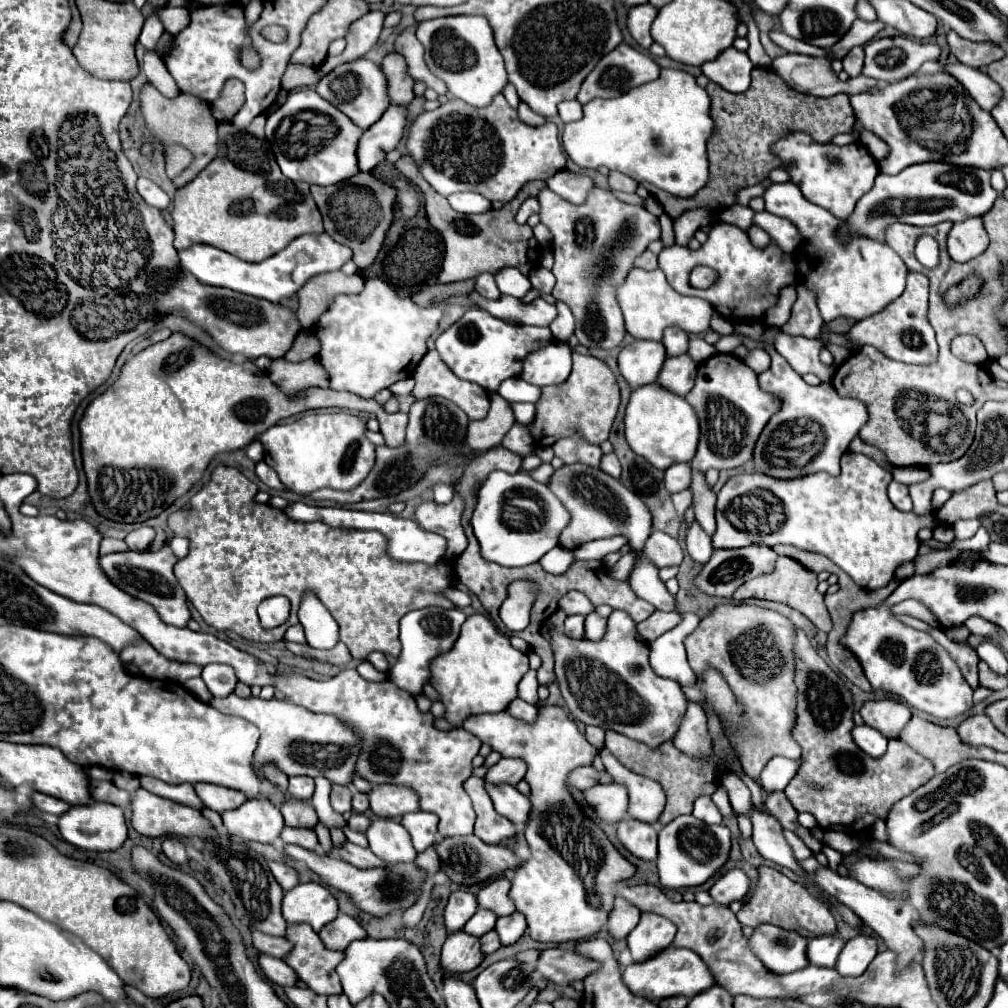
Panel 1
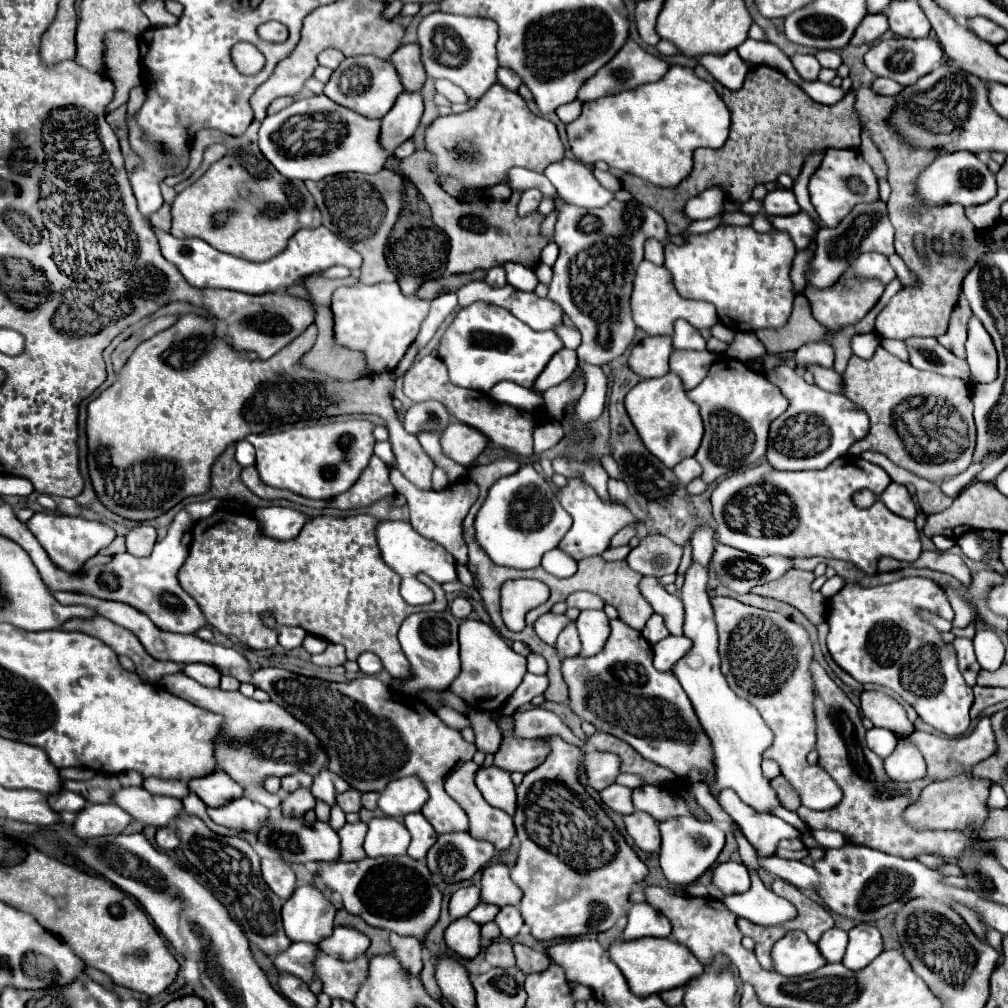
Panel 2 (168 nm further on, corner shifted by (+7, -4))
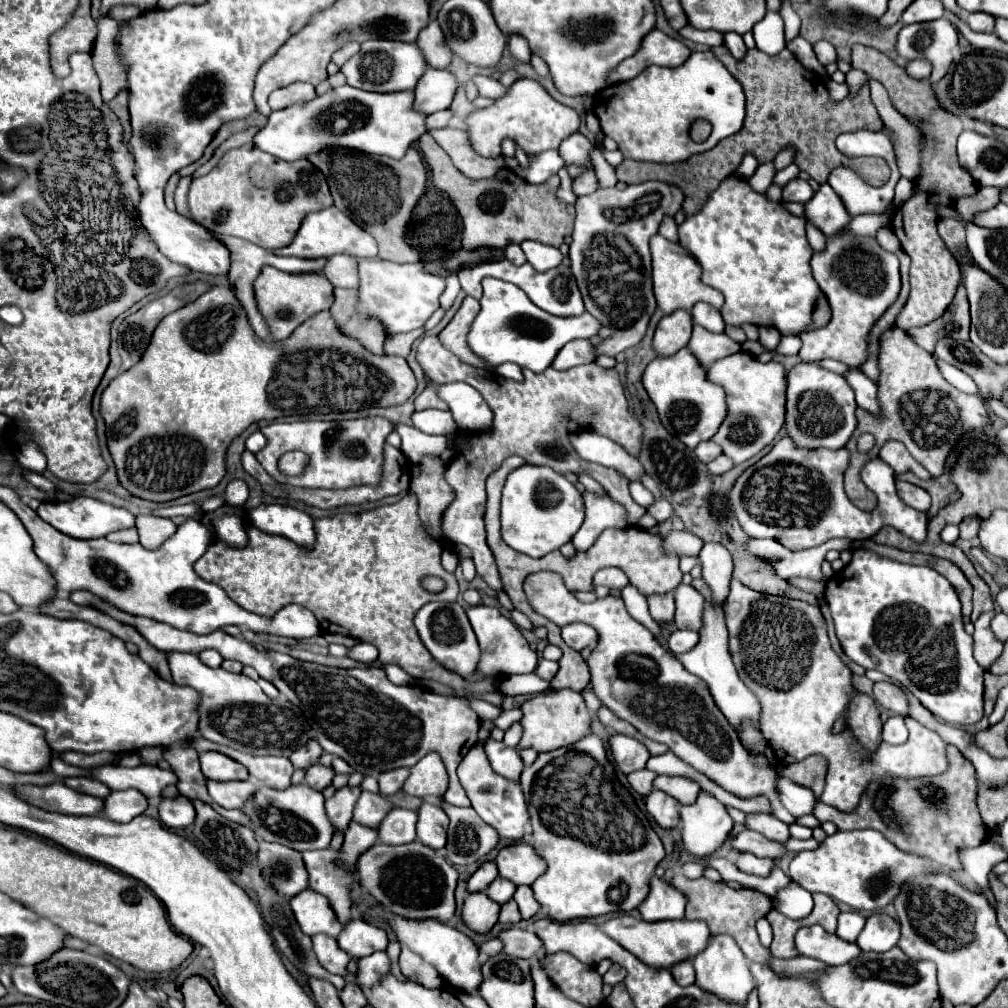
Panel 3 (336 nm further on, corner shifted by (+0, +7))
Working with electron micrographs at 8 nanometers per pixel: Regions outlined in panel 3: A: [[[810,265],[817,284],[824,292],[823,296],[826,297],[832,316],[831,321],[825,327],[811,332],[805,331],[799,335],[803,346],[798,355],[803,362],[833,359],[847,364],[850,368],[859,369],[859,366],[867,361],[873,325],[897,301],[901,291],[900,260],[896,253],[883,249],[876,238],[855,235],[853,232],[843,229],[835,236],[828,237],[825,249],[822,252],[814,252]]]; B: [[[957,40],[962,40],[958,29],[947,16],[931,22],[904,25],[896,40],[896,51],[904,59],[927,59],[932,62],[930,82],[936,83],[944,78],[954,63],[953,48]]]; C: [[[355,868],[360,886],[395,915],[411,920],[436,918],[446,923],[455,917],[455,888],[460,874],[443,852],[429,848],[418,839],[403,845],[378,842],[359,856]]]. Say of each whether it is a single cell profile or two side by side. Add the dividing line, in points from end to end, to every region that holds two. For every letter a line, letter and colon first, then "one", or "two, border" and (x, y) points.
A: one
B: one
C: one

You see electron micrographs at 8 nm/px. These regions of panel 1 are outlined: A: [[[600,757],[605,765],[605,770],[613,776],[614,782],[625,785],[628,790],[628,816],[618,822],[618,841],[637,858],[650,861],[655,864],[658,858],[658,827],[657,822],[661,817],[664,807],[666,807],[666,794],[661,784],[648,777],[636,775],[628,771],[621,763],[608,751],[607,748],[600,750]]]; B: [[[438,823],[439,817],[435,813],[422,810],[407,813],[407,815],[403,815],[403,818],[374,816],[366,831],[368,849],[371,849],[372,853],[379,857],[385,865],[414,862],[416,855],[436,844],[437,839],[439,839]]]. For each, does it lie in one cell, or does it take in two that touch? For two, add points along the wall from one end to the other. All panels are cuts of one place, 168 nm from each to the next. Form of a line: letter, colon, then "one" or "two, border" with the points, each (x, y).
A: two, border (628, 816), (642, 820), (656, 825)
B: two, border (400, 818), (399, 822), (407, 831), (411, 839), (411, 845), (418, 853)

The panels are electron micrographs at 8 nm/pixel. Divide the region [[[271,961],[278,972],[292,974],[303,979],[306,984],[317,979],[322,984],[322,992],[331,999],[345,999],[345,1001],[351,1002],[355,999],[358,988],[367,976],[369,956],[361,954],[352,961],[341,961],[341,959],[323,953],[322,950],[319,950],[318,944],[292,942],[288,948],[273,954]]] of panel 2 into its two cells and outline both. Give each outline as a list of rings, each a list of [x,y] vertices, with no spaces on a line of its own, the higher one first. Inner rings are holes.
[[[292,942],[288,948],[273,954],[271,961],[278,972],[292,974],[309,984],[314,978],[312,960],[318,950],[318,944]]]
[[[318,950],[312,960],[313,979],[320,981],[322,992],[331,999],[345,999],[351,1002],[367,976],[368,961],[369,956],[365,954],[352,961],[341,961]]]

